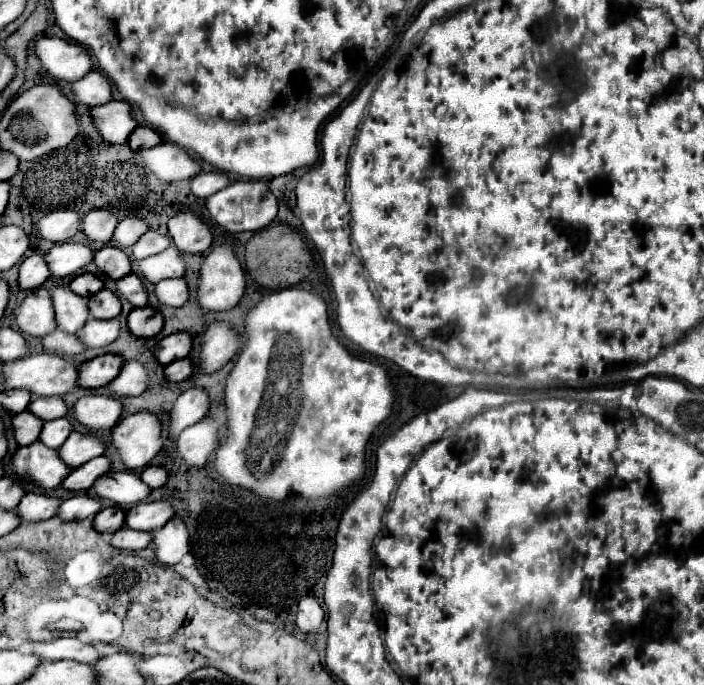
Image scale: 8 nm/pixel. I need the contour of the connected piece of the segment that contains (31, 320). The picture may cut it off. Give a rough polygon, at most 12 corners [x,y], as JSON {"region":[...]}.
{"region":[[33,289],[15,315],[21,333],[49,335],[55,329],[51,293]]}

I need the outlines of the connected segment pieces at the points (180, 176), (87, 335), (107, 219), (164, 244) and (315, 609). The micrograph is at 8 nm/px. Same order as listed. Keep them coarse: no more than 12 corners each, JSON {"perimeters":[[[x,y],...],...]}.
{"perimeters":[[[171,141],[143,149],[145,165],[167,183],[191,179],[201,171]],[[89,319],[77,337],[85,347],[105,347],[119,335],[119,321]],[[95,209],[83,217],[91,241],[111,241],[117,219]],[[147,231],[133,245],[135,259],[165,251],[171,241]],[[303,597],[297,611],[297,629],[315,633],[325,619],[315,597]]]}

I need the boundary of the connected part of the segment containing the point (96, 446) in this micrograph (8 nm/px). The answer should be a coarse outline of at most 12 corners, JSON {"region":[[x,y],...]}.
{"region":[[71,433],[59,457],[71,469],[105,453],[93,435]]}

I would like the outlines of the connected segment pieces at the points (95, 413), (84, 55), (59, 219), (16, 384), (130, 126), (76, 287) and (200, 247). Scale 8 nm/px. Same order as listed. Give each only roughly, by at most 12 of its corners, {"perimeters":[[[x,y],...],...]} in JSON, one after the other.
{"perimeters":[[[87,395],[73,405],[89,431],[107,431],[121,417],[115,397]],[[59,37],[33,47],[55,79],[73,83],[93,69],[87,49]],[[51,211],[37,231],[51,243],[65,243],[81,231],[75,211]],[[59,355],[3,365],[5,389],[33,397],[77,389],[77,365]],[[127,101],[91,107],[107,143],[125,143],[137,127]],[[93,273],[71,281],[73,293],[91,297],[103,289],[103,281]],[[191,211],[169,219],[169,235],[183,253],[205,253],[213,235]]]}

